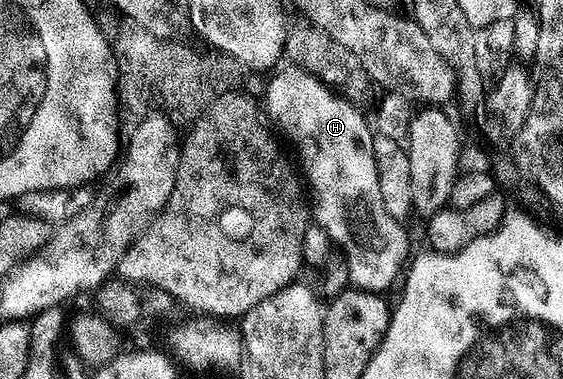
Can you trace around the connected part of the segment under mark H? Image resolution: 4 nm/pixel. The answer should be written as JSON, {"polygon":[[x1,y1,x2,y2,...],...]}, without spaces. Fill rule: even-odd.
{"polygon":[[299,65,286,66,282,70,277,69,265,86,264,100,262,99,263,111,273,125,280,124,279,135,281,137,284,135,296,147,296,152,300,155,298,168,302,173,303,183,314,201,315,211,317,208,326,219,332,220,333,226,336,227,337,236,334,236,334,240,337,245,344,244,342,258,349,266,349,285,353,288,361,288,364,292,387,293,387,288,396,279,396,283,401,279,402,269,409,259,410,251,408,252,407,230,400,225,403,223,397,217,386,210,382,202,376,160,372,156,373,129,370,124,368,129,363,114,356,109,359,107,353,101,345,100,343,96,327,88]]}

